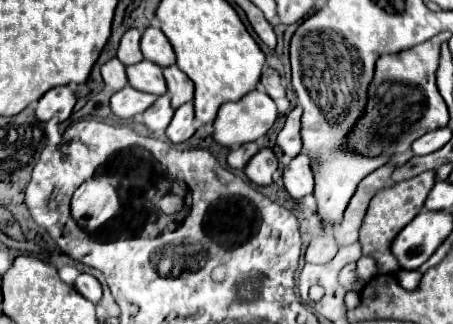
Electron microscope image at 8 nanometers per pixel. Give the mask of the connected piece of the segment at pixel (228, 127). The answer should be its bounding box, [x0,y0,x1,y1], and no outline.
[214,89,278,147]

